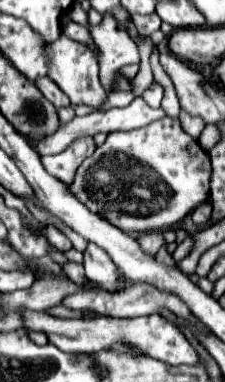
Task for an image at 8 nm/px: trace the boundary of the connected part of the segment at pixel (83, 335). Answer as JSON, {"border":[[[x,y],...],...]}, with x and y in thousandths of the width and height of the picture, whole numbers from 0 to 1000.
{"border":[[[89,812],[89,827],[107,843],[107,859],[196,869],[213,880],[222,901],[240,901],[249,911],[311,921],[311,927],[480,916],[507,895],[551,895],[551,901],[604,906],[640,927],[658,927],[711,948],[738,948],[756,958],[880,953],[880,927],[853,911],[853,901],[827,890],[827,880],[809,869],[791,869],[791,859],[773,848],[756,848],[738,832],[720,832],[711,822],[667,822],[667,827],[631,827],[631,832],[596,832],[596,838],[498,832],[498,827],[427,827],[418,838],[276,838],[276,832],[240,832],[240,827],[204,822],[204,817]]]}

